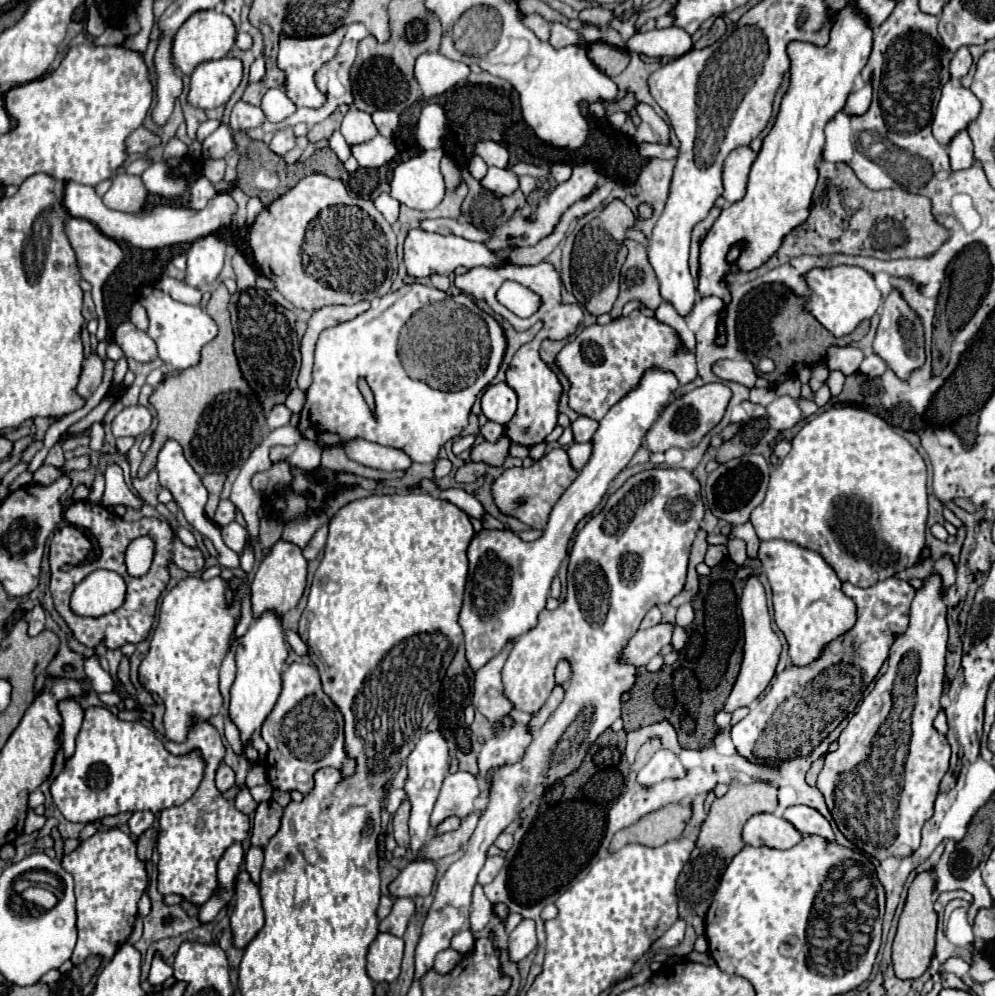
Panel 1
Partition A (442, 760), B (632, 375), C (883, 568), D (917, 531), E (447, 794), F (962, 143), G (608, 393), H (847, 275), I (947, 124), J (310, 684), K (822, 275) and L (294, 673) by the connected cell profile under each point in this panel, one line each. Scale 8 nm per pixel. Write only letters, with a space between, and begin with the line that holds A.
A
B G
C D
E
F
H K
I
J L

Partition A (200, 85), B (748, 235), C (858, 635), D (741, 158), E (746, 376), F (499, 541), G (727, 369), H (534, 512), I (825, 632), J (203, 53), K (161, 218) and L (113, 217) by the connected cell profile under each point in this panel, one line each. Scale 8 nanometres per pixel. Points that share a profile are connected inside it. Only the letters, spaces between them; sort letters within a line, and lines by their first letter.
A
B
C
D
E G
F
H
I
J
K L

